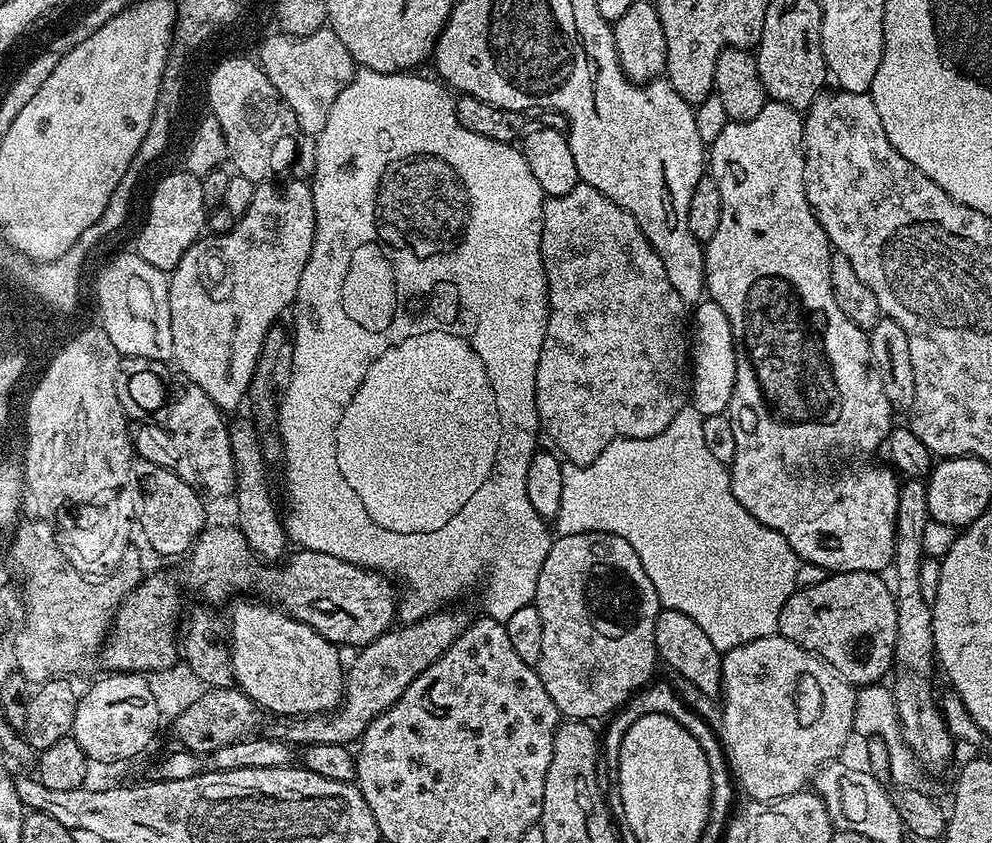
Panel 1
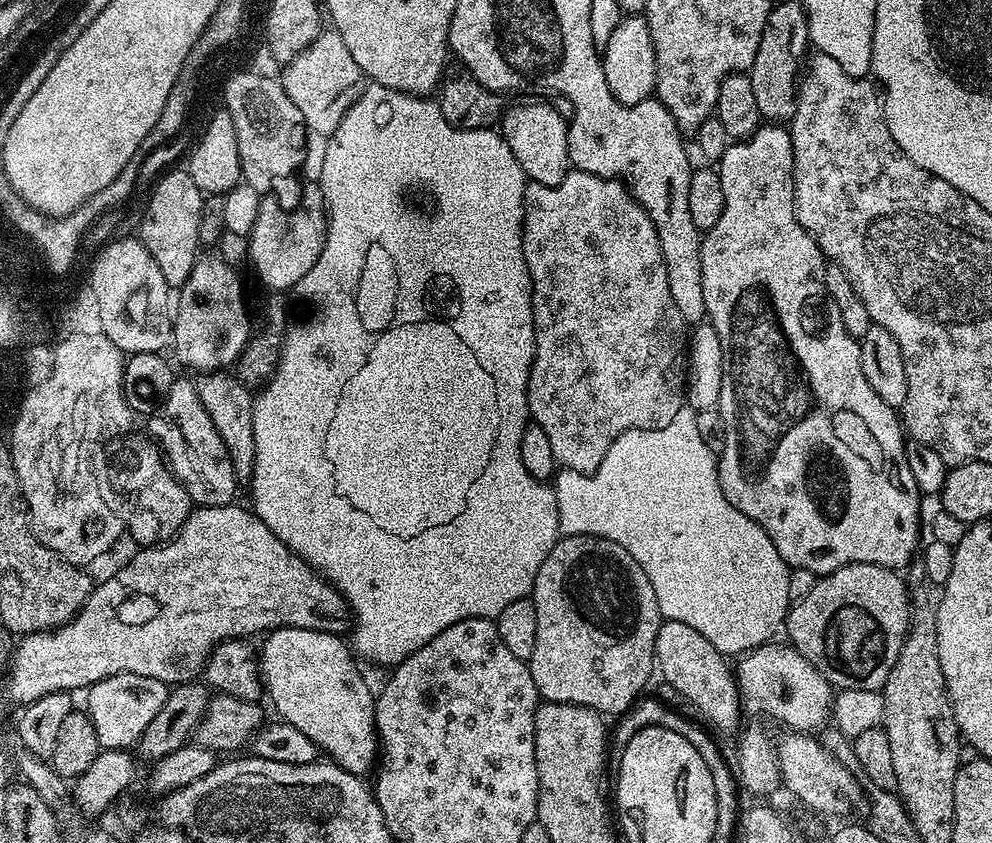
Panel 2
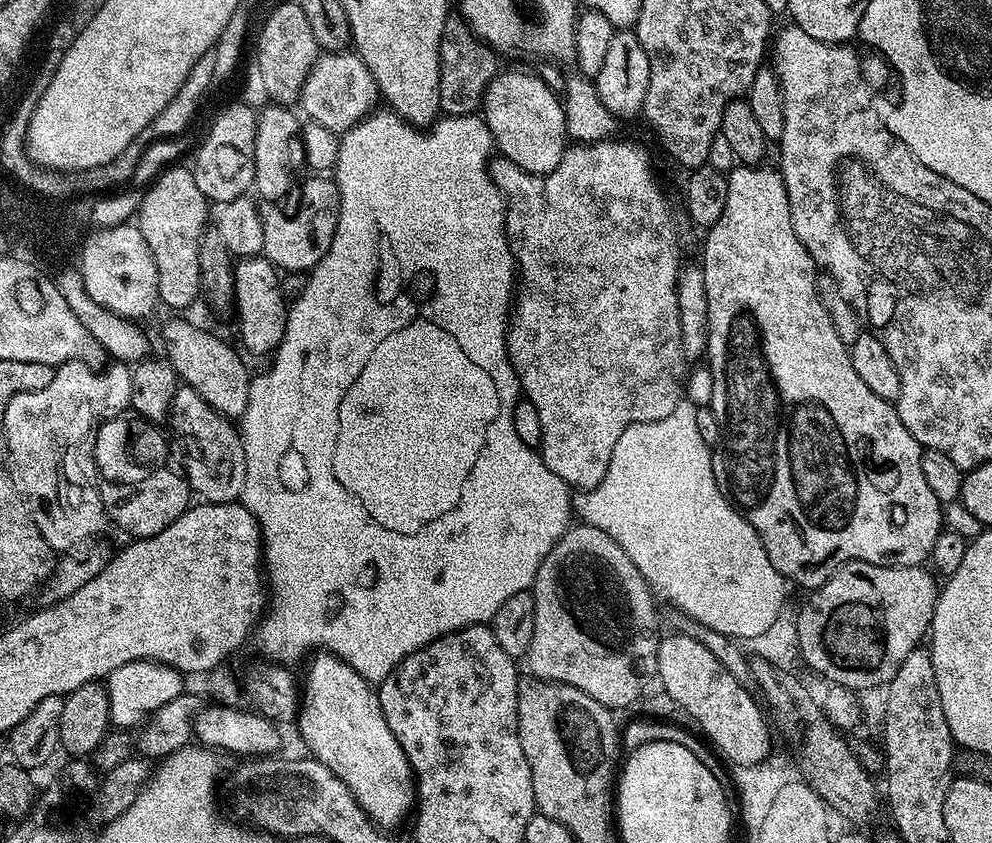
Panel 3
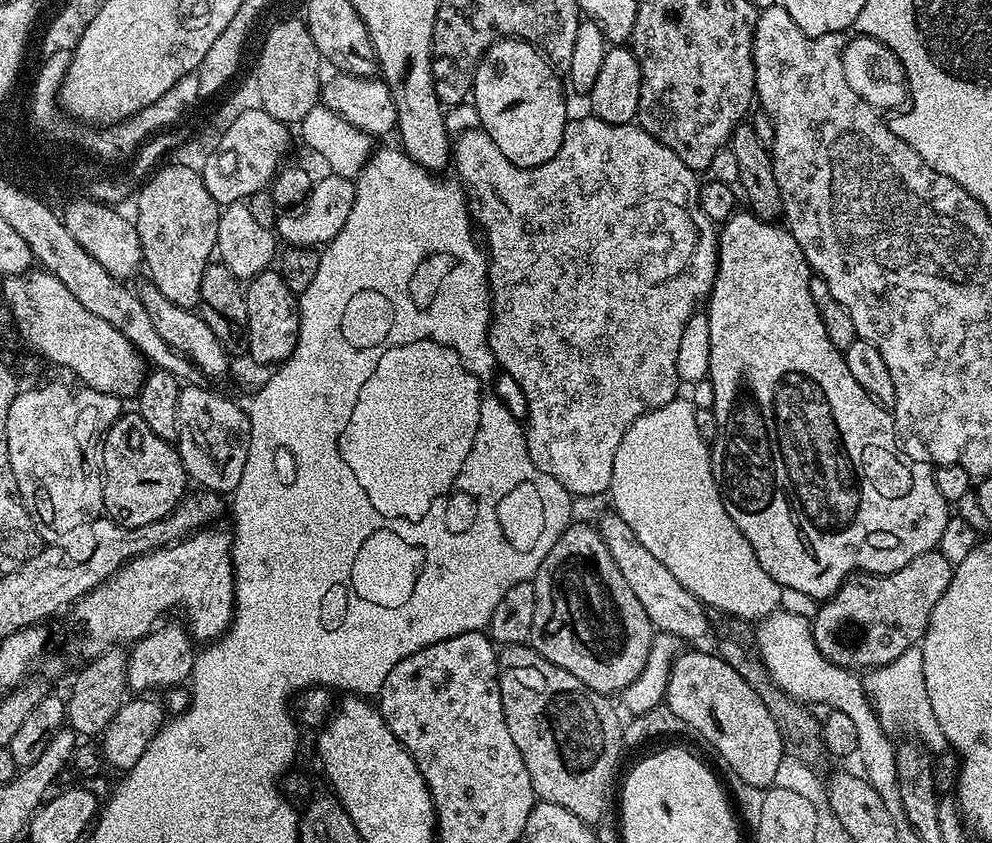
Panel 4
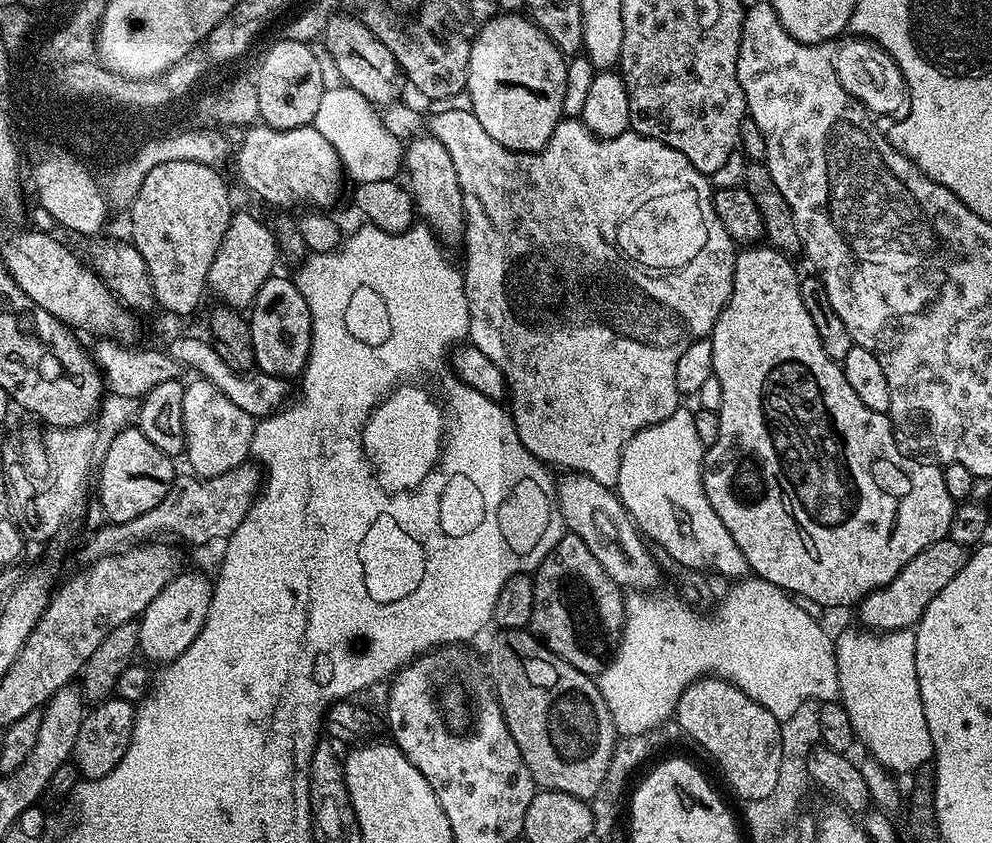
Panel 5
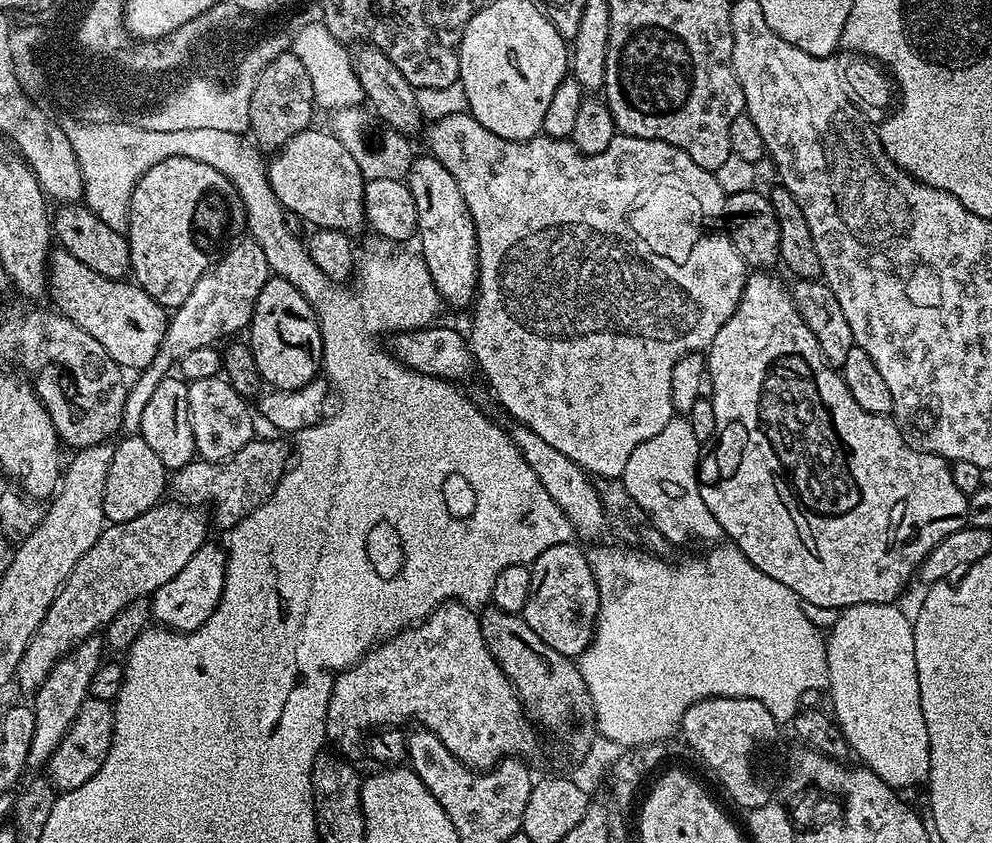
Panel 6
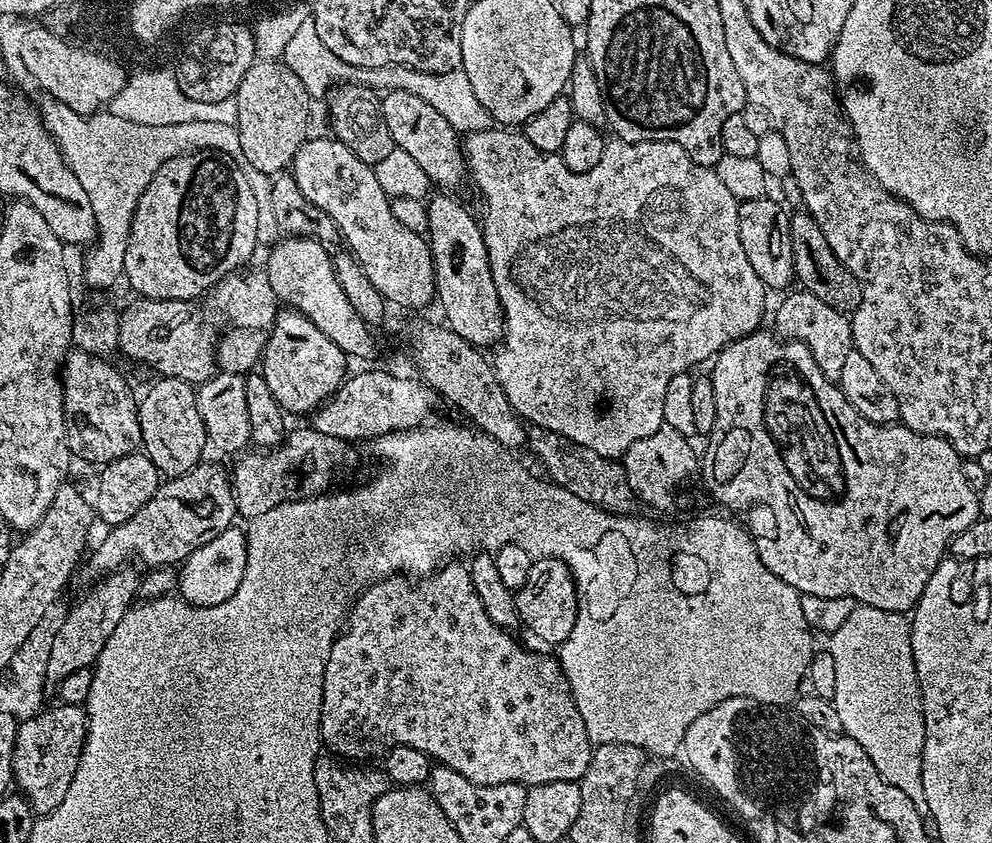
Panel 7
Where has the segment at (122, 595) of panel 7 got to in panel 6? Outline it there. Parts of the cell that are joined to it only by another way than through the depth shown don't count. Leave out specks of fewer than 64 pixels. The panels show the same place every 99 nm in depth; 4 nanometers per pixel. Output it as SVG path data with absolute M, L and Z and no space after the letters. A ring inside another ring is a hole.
M99 635L82 641L77 648L67 652L52 667L46 682L42 682L42 686L36 689L34 693L36 701L31 701L30 704L36 725L34 726L34 738L28 755L29 765L47 765L48 760L54 754L54 750L58 750L58 742L62 742L62 738L66 738L74 718L78 718L78 710L82 710L85 700L89 699L89 688L102 663L100 655L103 652L106 652L106 644Z

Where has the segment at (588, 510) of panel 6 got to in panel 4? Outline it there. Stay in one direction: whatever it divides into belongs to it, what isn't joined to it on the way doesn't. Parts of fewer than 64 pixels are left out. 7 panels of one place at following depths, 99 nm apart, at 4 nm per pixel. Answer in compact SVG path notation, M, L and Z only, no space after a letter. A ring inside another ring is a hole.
M609 514L604 517L598 531L610 550L611 557L614 558L615 565L622 573L622 578L630 585L630 590L634 591L638 597L638 602L642 603L642 608L650 618L653 627L665 635L674 636L676 639L688 640L689 645L700 646L700 644L711 637L711 617L705 605L696 596L690 594L678 578L670 573L658 558L654 557L650 551L646 550L630 526L622 522L620 516Z

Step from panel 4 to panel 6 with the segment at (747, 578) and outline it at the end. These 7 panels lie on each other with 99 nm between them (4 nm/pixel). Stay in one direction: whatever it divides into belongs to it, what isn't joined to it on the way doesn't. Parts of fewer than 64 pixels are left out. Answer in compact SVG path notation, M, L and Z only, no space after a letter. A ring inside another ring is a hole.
M676 414L662 426L659 434L639 444L634 454L630 454L630 462L626 462L622 479L626 490L630 490L630 498L642 506L645 517L674 546L687 540L716 542L722 536L714 514L710 514L706 502L702 502L700 483L696 481L701 455L702 441L694 438L690 420Z

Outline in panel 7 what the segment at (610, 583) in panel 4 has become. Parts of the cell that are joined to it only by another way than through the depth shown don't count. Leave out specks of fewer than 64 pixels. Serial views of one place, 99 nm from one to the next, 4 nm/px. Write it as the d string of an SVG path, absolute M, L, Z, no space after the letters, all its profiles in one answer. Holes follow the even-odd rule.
M533 559L530 575L526 582L522 582L520 588L515 589L514 595L521 625L525 629L528 627L542 643L553 646L565 644L570 638L570 630L577 628L581 611L578 606L576 583L563 560Z

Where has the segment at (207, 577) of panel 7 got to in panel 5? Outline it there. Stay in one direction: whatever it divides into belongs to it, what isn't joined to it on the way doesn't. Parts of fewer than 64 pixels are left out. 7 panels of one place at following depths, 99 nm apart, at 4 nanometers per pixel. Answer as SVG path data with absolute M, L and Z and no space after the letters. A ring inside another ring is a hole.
M184 570L177 574L164 587L162 594L158 594L158 598L154 598L154 602L150 602L150 606L146 606L144 615L139 617L139 655L145 656L143 659L148 662L151 662L150 660L160 660L159 662L177 660L190 646L190 642L194 642L194 638L198 638L198 634L206 622L213 587L213 581L209 577L207 580L200 572Z

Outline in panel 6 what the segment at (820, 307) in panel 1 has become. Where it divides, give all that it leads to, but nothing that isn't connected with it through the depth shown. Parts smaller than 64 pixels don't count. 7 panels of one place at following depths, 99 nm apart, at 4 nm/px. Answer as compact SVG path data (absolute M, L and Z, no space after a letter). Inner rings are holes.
M756 270L749 275L744 293L736 313L729 318L714 334L712 343L706 349L706 372L710 377L710 399L714 408L714 426L716 434L712 449L701 455L696 473L696 481L700 483L702 502L706 502L706 510L714 514L721 533L735 544L762 574L770 574L774 582L782 582L782 586L790 586L801 601L814 603L815 606L843 610L855 604L891 604L899 601L904 587L911 576L920 571L920 563L954 530L965 527L968 518L968 497L954 486L952 466L943 456L935 456L933 452L917 450L906 443L906 437L895 419L888 416L870 414L854 402L854 394L846 386L843 375L829 364L818 346L818 338L806 326L802 314L796 308L789 285L784 285L771 271Z

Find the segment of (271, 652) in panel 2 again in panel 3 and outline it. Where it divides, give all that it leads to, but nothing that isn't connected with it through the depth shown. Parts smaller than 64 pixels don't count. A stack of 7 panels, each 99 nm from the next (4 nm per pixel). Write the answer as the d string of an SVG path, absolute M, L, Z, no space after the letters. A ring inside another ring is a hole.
M330 652L313 655L307 664L304 680L302 676L298 725L305 746L312 751L311 759L322 763L346 784L358 806L377 827L398 827L413 811L416 785L406 754L382 714L379 691L358 670Z

